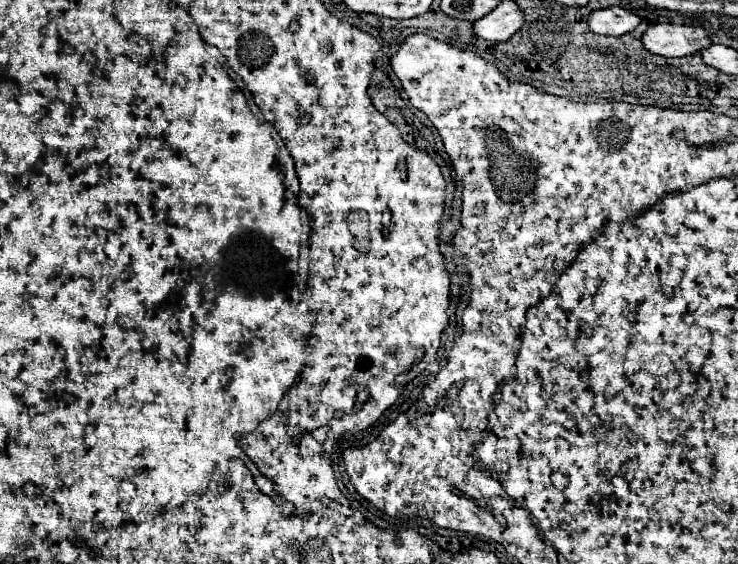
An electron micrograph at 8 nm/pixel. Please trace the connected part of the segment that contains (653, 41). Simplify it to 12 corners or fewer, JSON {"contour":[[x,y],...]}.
{"contour":[[650,25],[642,43],[662,57],[686,57],[712,45],[704,27]]}

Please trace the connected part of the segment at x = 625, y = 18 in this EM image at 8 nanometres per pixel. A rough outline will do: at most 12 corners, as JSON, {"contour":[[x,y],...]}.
{"contour":[[622,7],[592,11],[590,31],[620,37],[640,25],[640,17]]}

